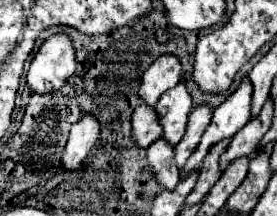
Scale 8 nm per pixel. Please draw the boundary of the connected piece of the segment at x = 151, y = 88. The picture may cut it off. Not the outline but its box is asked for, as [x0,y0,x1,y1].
[139,55,181,105]

